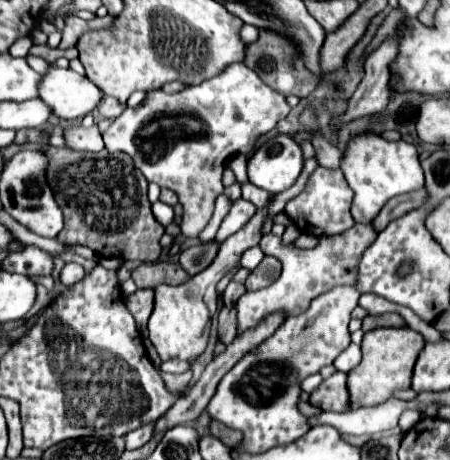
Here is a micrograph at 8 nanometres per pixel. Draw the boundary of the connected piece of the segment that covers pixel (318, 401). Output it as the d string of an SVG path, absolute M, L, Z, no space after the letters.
M337 371L329 379L325 379L313 393L311 393L311 405L323 409L323 411L349 411L351 399L347 389L347 373Z

